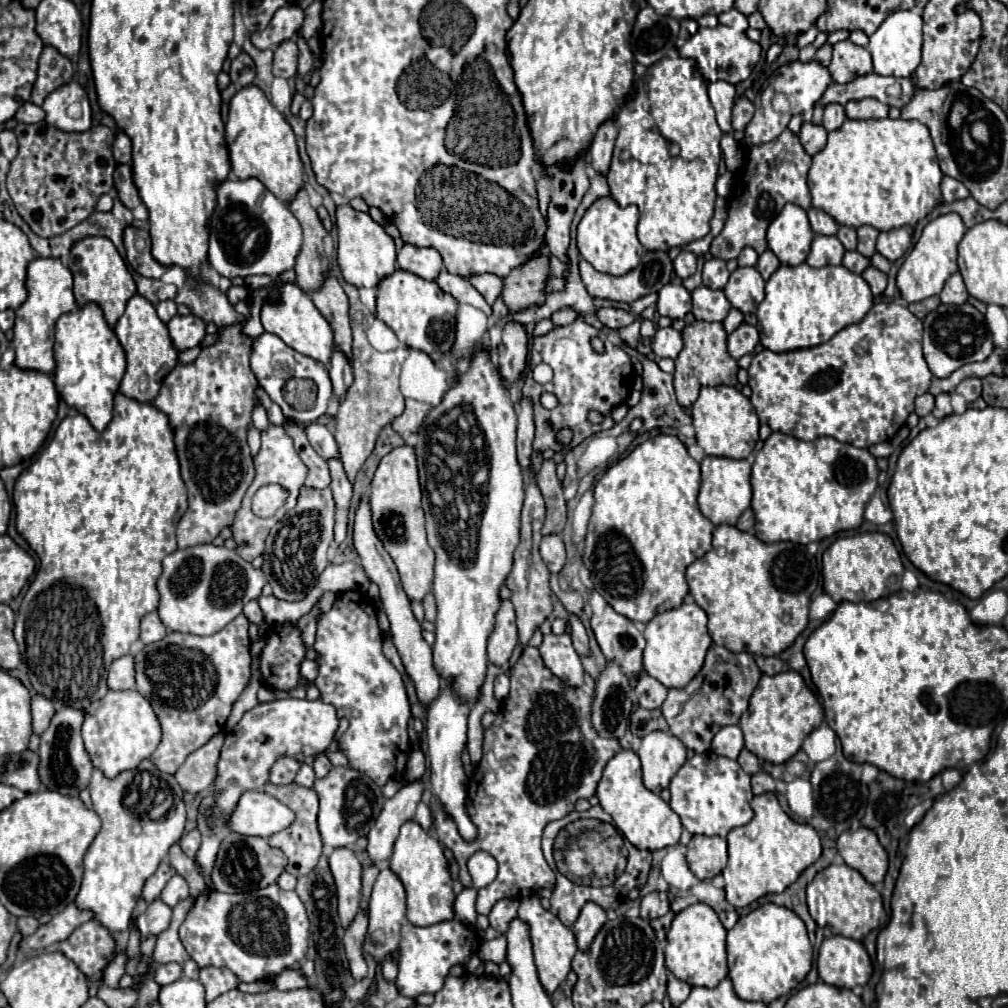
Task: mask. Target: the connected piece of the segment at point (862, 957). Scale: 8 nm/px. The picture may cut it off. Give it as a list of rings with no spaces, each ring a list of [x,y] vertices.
[[[840,935],[824,939],[816,967],[824,983],[846,989],[866,985],[872,975],[872,963],[864,945]]]

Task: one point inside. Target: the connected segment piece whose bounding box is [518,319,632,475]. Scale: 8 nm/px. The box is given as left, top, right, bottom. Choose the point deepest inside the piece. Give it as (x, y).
(583, 379)

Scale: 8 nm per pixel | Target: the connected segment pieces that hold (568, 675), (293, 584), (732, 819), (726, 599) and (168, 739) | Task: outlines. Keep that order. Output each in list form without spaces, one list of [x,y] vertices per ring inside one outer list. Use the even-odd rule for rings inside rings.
[[[568,633],[544,635],[544,641],[540,645],[540,655],[546,667],[564,683],[576,687],[584,685],[584,667],[580,663],[580,655],[572,647]]]
[[[302,487],[298,503],[284,515],[268,535],[264,551],[264,573],[274,589],[274,597],[282,601],[300,601],[316,585],[320,573],[328,565],[328,547],[334,539],[334,497],[332,489]]]
[[[712,751],[688,759],[670,781],[670,793],[672,811],[692,835],[726,837],[734,827],[742,827],[754,817],[750,807],[754,797],[750,789],[750,775],[742,771],[738,761],[714,755]]]
[[[730,525],[714,529],[712,551],[686,569],[690,595],[708,615],[712,641],[728,651],[774,657],[788,649],[808,625],[808,599],[818,587],[820,571],[804,545],[764,543]]]
[[[238,615],[238,619],[230,621],[222,631],[198,637],[186,633],[168,633],[162,641],[146,645],[138,655],[134,655],[136,663],[136,689],[146,695],[152,703],[158,721],[162,725],[162,741],[158,749],[152,753],[150,761],[164,773],[176,773],[176,769],[184,763],[184,759],[202,747],[210,737],[224,729],[224,723],[232,711],[234,701],[246,689],[250,681],[250,641],[248,641],[248,619]]]

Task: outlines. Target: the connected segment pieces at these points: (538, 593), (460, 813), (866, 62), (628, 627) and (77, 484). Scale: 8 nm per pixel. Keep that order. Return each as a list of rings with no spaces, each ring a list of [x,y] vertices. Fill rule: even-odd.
[[[526,479],[530,483],[526,483],[526,499],[524,499],[524,507],[522,507],[522,531],[520,531],[520,545],[516,547],[514,553],[514,567],[506,579],[508,589],[512,591],[512,605],[516,609],[516,623],[518,623],[518,641],[522,647],[528,645],[528,641],[532,639],[532,633],[536,631],[538,625],[542,625],[542,621],[546,617],[550,617],[552,613],[552,591],[550,591],[550,571],[544,565],[540,553],[538,553],[538,545],[542,539],[542,523],[544,523],[544,499],[540,495],[538,485],[534,483],[534,479]]]
[[[446,687],[434,703],[428,707],[428,721],[426,721],[426,739],[428,739],[428,755],[432,763],[432,793],[436,799],[446,807],[446,813],[454,819],[458,833],[466,839],[472,841],[476,837],[476,827],[466,815],[466,775],[462,769],[462,751],[466,747],[466,719],[468,719],[470,707],[460,703],[454,695],[452,689]]]
[[[840,41],[834,45],[834,55],[828,71],[836,83],[850,83],[862,75],[872,73],[872,59],[868,49],[858,47],[850,41]]]
[[[608,605],[604,613],[592,617],[592,631],[604,657],[608,661],[616,661],[628,679],[642,673],[644,637],[632,621],[618,615]]]
[[[116,393],[114,397],[114,417],[108,423],[108,427],[98,433],[84,415],[72,415],[66,417],[54,437],[50,439],[50,443],[42,449],[40,457],[20,473],[16,485],[14,485],[14,505],[16,505],[16,529],[18,533],[30,543],[30,547],[34,549],[34,553],[40,557],[40,569],[32,581],[32,585],[28,587],[28,593],[22,599],[20,611],[18,611],[18,625],[14,629],[14,637],[18,641],[22,659],[26,661],[28,669],[30,669],[30,681],[32,687],[36,689],[38,695],[50,699],[56,707],[78,707],[78,709],[86,709],[92,701],[102,699],[108,693],[108,683],[106,683],[106,673],[112,661],[116,661],[118,657],[128,655],[130,645],[138,639],[140,633],[140,621],[146,613],[156,611],[158,607],[158,589],[156,589],[156,581],[162,575],[162,559],[170,553],[174,553],[176,547],[176,523],[180,519],[180,515],[186,511],[188,503],[186,503],[186,487],[184,481],[180,477],[180,465],[178,465],[178,457],[176,457],[176,449],[174,449],[174,441],[172,441],[172,429],[168,425],[168,417],[158,411],[154,405],[150,403],[138,403],[134,399],[124,397],[122,393]],[[94,607],[100,615],[100,623],[102,623],[102,633],[98,637],[98,643],[94,643]]]

